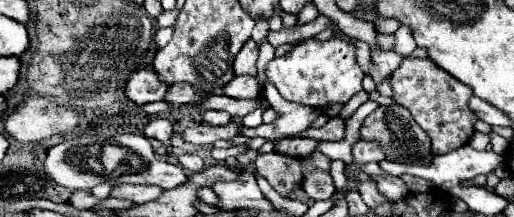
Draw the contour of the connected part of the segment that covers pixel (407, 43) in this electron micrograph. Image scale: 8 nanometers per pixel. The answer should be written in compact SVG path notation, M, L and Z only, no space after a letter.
M400 25L400 29L396 31L396 45L394 45L394 51L402 53L402 55L406 57L406 55L410 55L414 49L416 49L416 41L414 41L412 29L410 29L408 25Z

